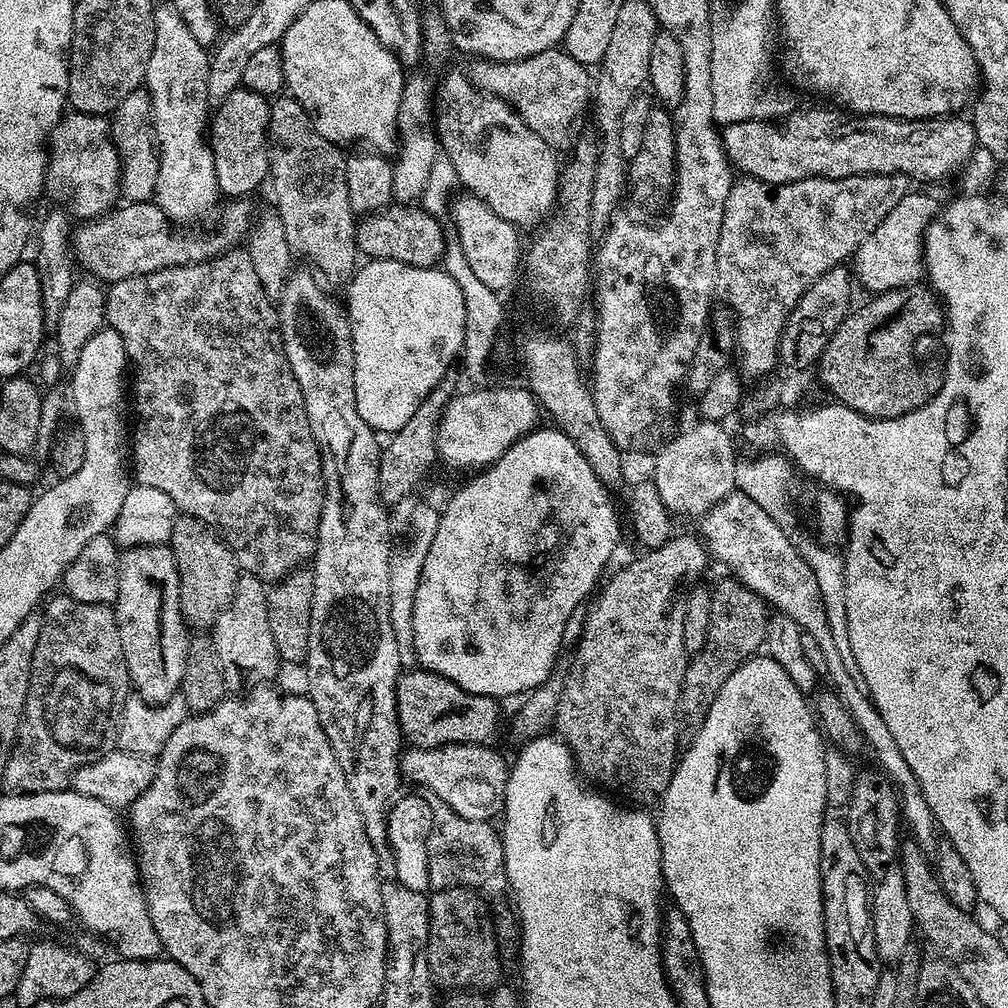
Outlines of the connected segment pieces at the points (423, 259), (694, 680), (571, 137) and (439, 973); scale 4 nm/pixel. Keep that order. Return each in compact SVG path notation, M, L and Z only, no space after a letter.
M396 202L363 217L356 226L356 247L368 260L393 260L415 268L435 268L444 259L444 228L420 206Z
M727 579L717 588L711 589L712 601L706 640L702 650L695 652L689 659L682 678L679 717L692 730L699 728L710 714L710 706L714 706L714 698L718 698L718 690L722 690L726 678L730 678L730 674L734 674L738 666L757 655L764 648L764 639L768 637L769 605L742 581Z
M559 47L546 50L542 54L534 54L530 58L521 60L485 60L476 58L471 61L472 72L470 79L477 88L483 92L491 92L492 95L502 98L515 108L516 113L525 120L553 150L571 149L576 141L581 139L580 123L584 120L590 108L590 97L593 95L593 81L588 80L589 69L576 61L573 56L561 50Z
M441 888L428 896L428 965L433 981L448 988L444 990L491 990L501 983L500 944L480 894L470 888Z

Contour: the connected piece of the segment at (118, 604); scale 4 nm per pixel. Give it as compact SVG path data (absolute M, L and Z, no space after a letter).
M168 544L138 546L123 553L114 611L122 638L122 650L126 654L128 679L135 695L148 704L164 704L180 692L180 684L186 674L186 654L190 639L190 628L184 623L180 609L178 562L174 562L174 554Z

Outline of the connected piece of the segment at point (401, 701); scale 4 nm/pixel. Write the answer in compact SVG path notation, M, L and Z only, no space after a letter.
M422 667L405 671L396 682L396 713L403 739L418 748L443 744L488 744L500 724L497 697L462 690L450 678Z

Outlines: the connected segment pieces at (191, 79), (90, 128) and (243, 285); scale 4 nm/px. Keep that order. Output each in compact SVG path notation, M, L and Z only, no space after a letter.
M157 3L153 20L154 42L148 50L149 65L143 83L152 99L152 129L160 153L154 202L173 225L196 226L199 220L206 219L215 210L216 203L218 208L222 200L210 143L210 56L205 45L190 34L190 26L182 22L171 3Z
M73 110L65 111L60 121L54 126L52 137L48 140L48 167L44 174L44 192L52 195L56 202L68 200L67 207L71 209L81 221L102 216L113 211L120 191L120 151L112 141L112 126L107 115L80 113Z
M240 246L230 248L228 251L223 252L221 256L216 256L212 260L203 260L197 264L183 264L182 266L174 266L173 268L162 268L160 270L154 270L150 274L138 274L134 278L122 278L118 283L111 285L107 289L104 302L104 314L107 327L113 328L122 338L124 349L128 355L131 375L133 377L136 375L136 381L133 384L131 381L130 384L131 395L132 392L136 395L136 412L140 415L136 420L136 424L134 420L134 427L130 432L130 468L134 473L135 483L154 486L154 490L162 490L162 494L170 494L177 513L198 518L203 524L207 524L228 545L228 549L232 551L237 564L240 565L241 573L256 576L265 582L282 580L285 576L291 574L291 572L303 569L315 557L320 515L322 514L322 506L324 505L324 467L320 461L320 451L316 445L316 439L310 430L310 422L306 418L306 406L302 398L302 390L294 378L294 370L284 353L284 337L280 327L281 313L279 311L276 312L274 305L276 305L274 300L268 296L266 290L263 289L262 282L258 280L257 271L254 270L250 254Z

